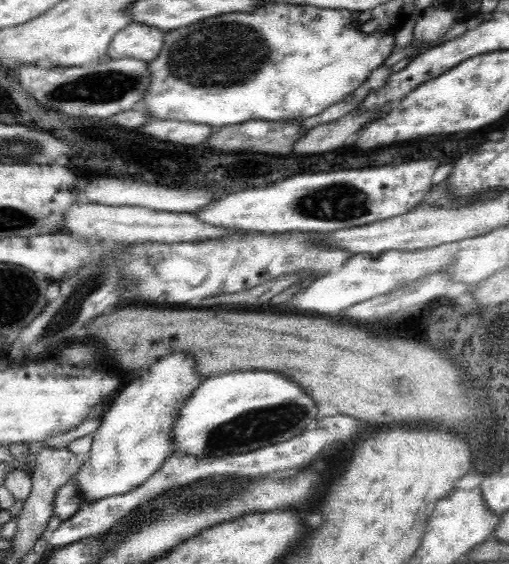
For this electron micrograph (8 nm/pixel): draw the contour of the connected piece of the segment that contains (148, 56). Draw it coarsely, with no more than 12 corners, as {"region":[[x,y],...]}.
{"region":[[129,23],[111,39],[107,57],[151,62],[162,31]]}

